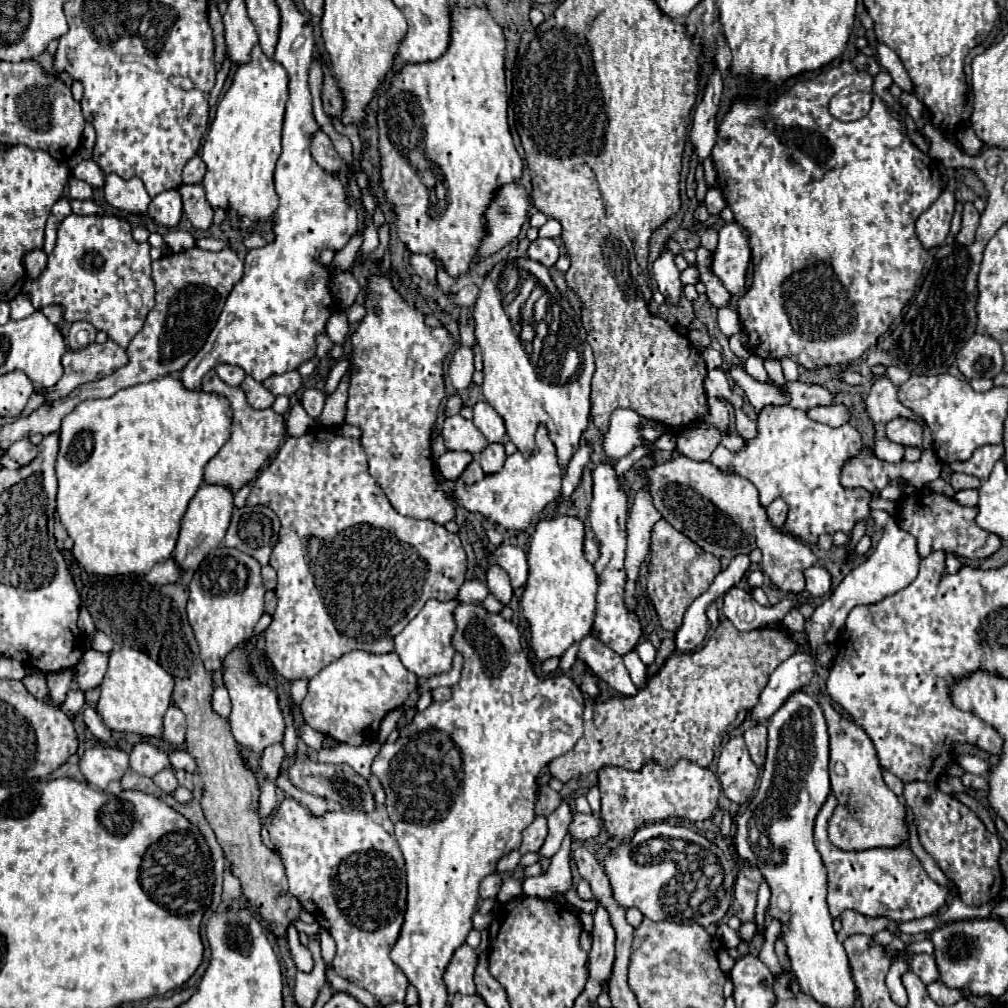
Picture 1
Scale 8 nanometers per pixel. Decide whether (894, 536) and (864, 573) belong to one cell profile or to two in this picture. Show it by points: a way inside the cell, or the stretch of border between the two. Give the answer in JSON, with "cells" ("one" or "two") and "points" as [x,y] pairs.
{"cells":"one","points":[[881,553]]}

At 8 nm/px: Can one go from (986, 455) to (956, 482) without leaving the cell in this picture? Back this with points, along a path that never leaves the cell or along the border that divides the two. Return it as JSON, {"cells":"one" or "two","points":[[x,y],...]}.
{"cells":"two","points":[[948,476],[955,473],[968,474],[971,476],[976,476],[977,478],[979,478],[979,480],[981,480],[982,483]]}

